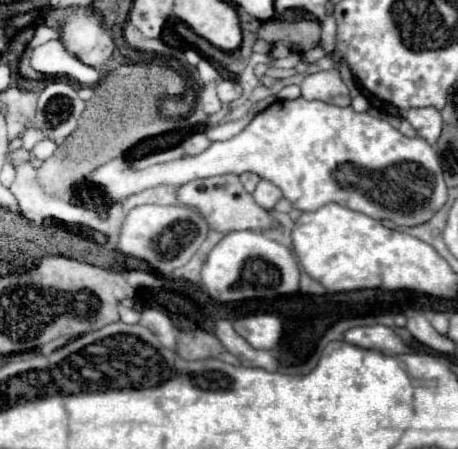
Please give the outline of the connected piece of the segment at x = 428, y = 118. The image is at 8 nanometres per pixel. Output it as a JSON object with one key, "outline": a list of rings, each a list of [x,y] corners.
{"outline":[[[421,107],[421,109],[409,109],[407,121],[413,125],[417,135],[425,139],[429,145],[435,145],[441,135],[441,113],[435,107]]]}

